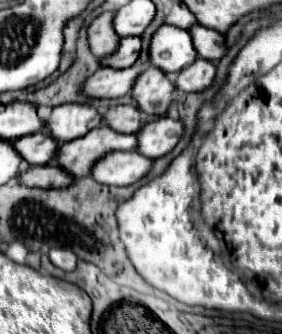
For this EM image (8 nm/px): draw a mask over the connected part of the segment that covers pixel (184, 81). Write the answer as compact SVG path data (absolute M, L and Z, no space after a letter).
M197 57L197 61L193 61L187 69L183 69L183 73L177 73L175 77L175 87L183 93L191 93L191 91L203 91L213 83L215 77L215 65L203 57Z

